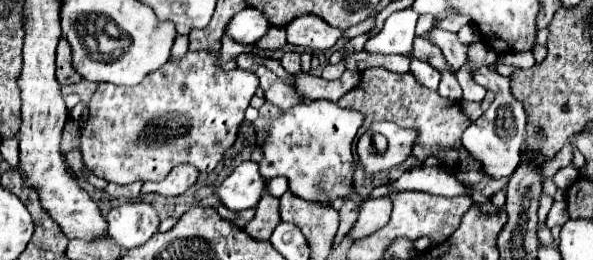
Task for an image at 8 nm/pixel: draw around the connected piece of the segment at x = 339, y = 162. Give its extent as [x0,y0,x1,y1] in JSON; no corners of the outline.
[260,99,364,203]

